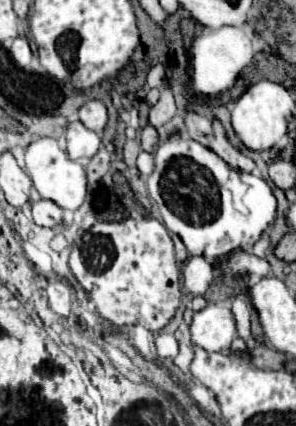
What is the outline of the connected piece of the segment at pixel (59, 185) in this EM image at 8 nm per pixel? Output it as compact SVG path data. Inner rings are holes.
M43 137L43 139L35 139L27 151L25 151L25 165L29 171L29 177L33 181L33 187L37 189L37 193L43 199L49 199L53 203L57 203L63 209L75 211L83 205L85 195L87 195L87 173L85 167L77 161L71 161L65 153L65 149L59 147L59 143L55 139Z

